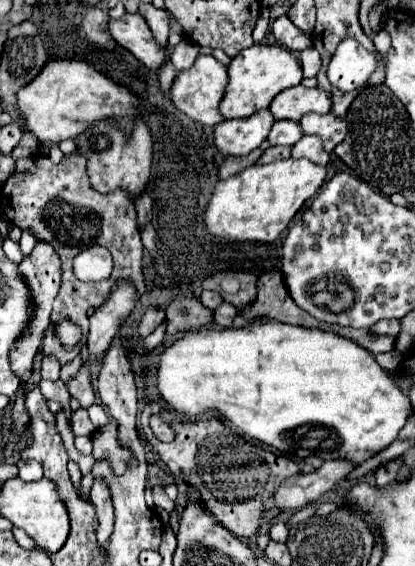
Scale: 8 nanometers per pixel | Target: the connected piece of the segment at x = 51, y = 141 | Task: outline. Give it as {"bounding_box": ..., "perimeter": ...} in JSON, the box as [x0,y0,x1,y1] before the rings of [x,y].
{"bounding_box":[17,59,139,145],"perimeter":[[[49,59],[45,67],[17,91],[17,109],[25,119],[25,129],[31,131],[43,145],[57,145],[63,139],[73,139],[75,133],[83,133],[95,119],[115,117],[129,133],[133,119],[139,115],[137,101],[129,89],[119,87],[109,77],[97,73],[83,61]]]}

